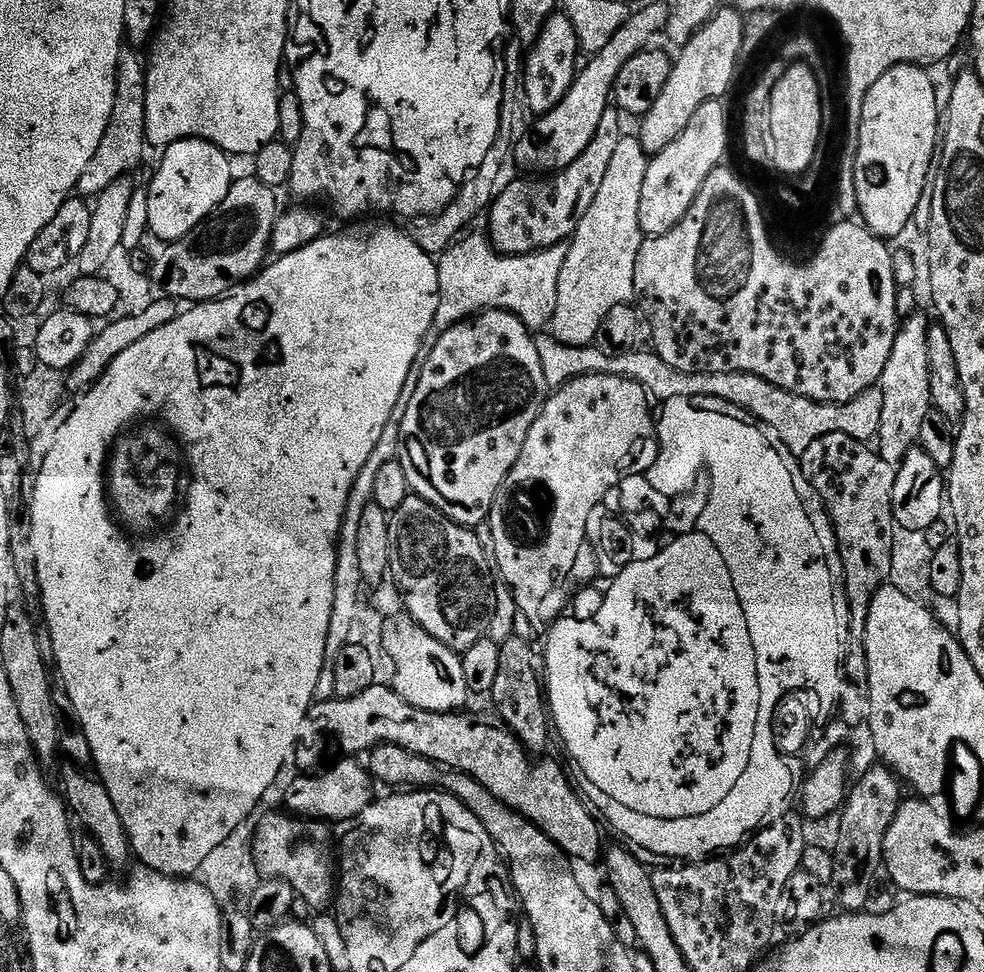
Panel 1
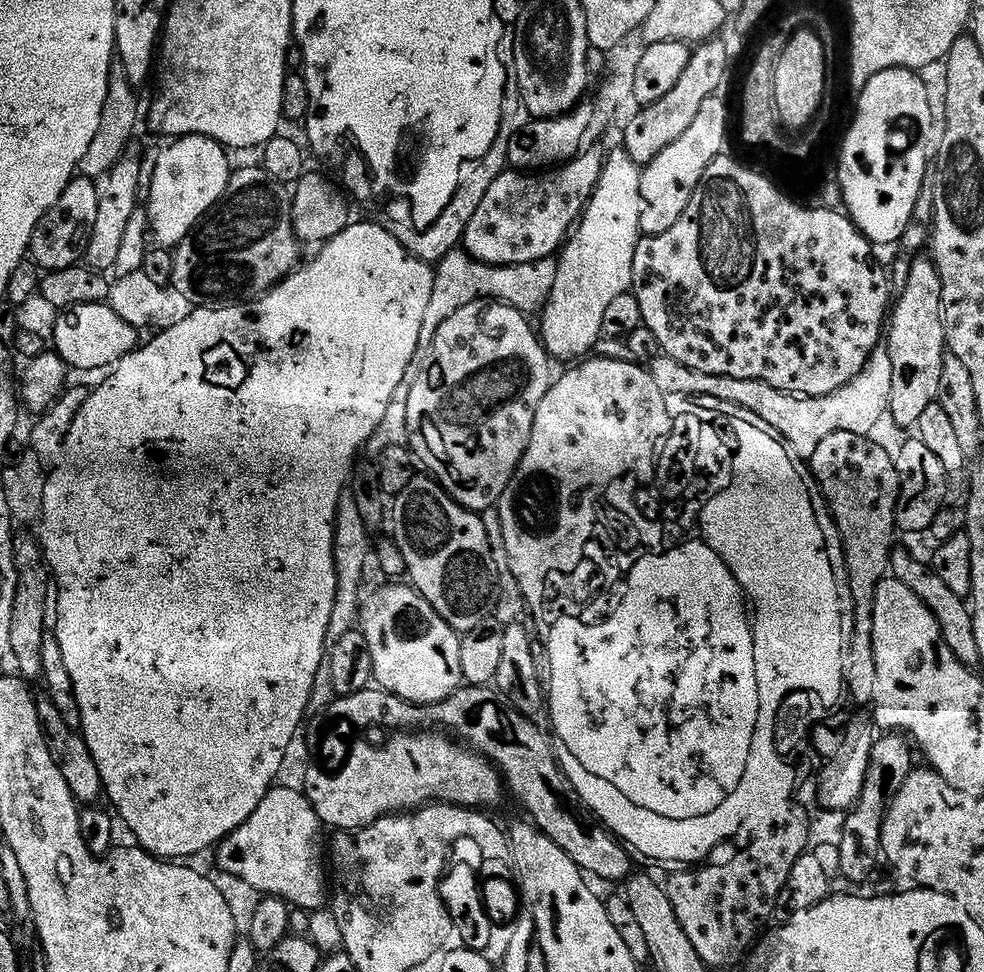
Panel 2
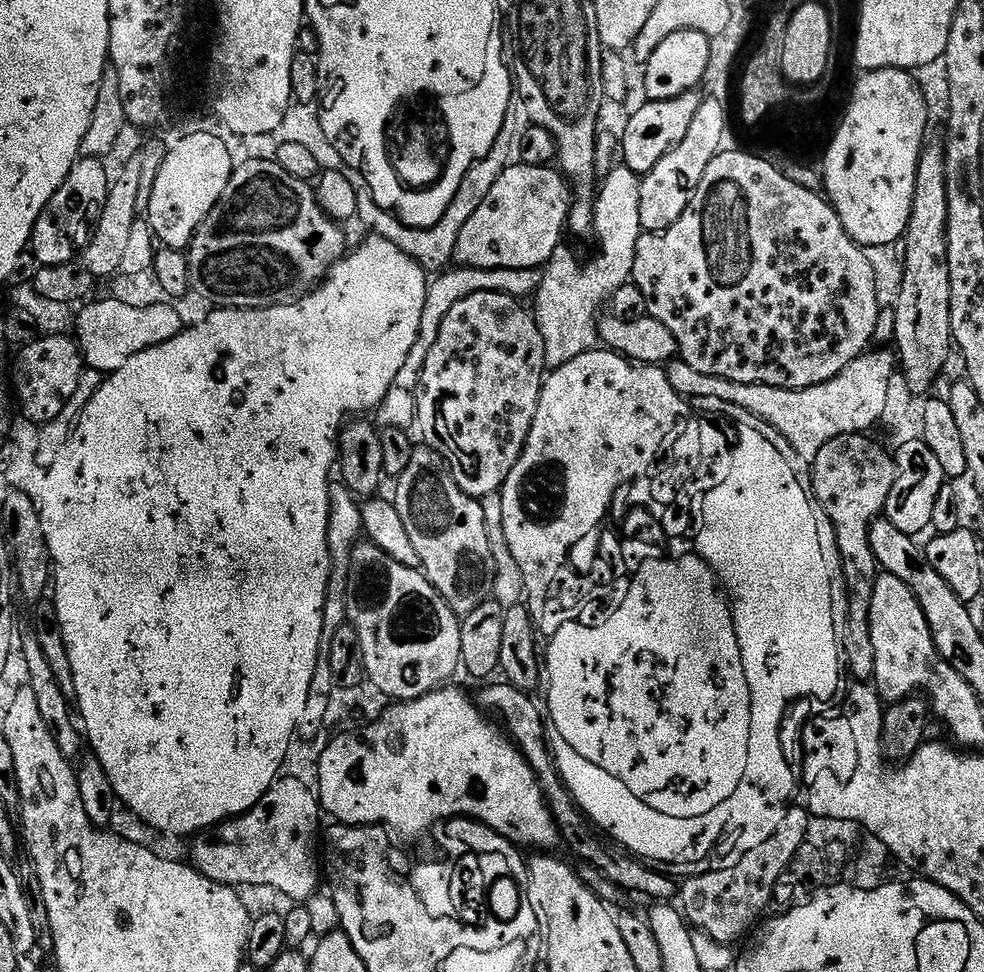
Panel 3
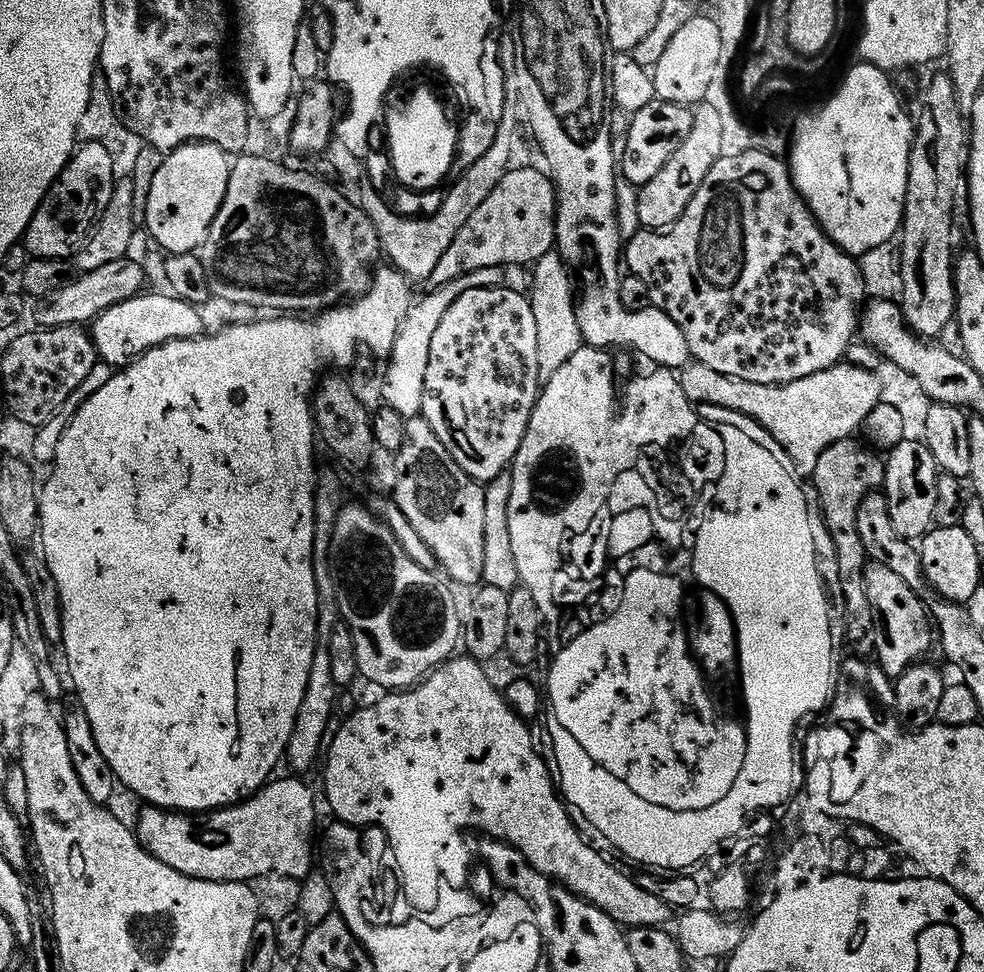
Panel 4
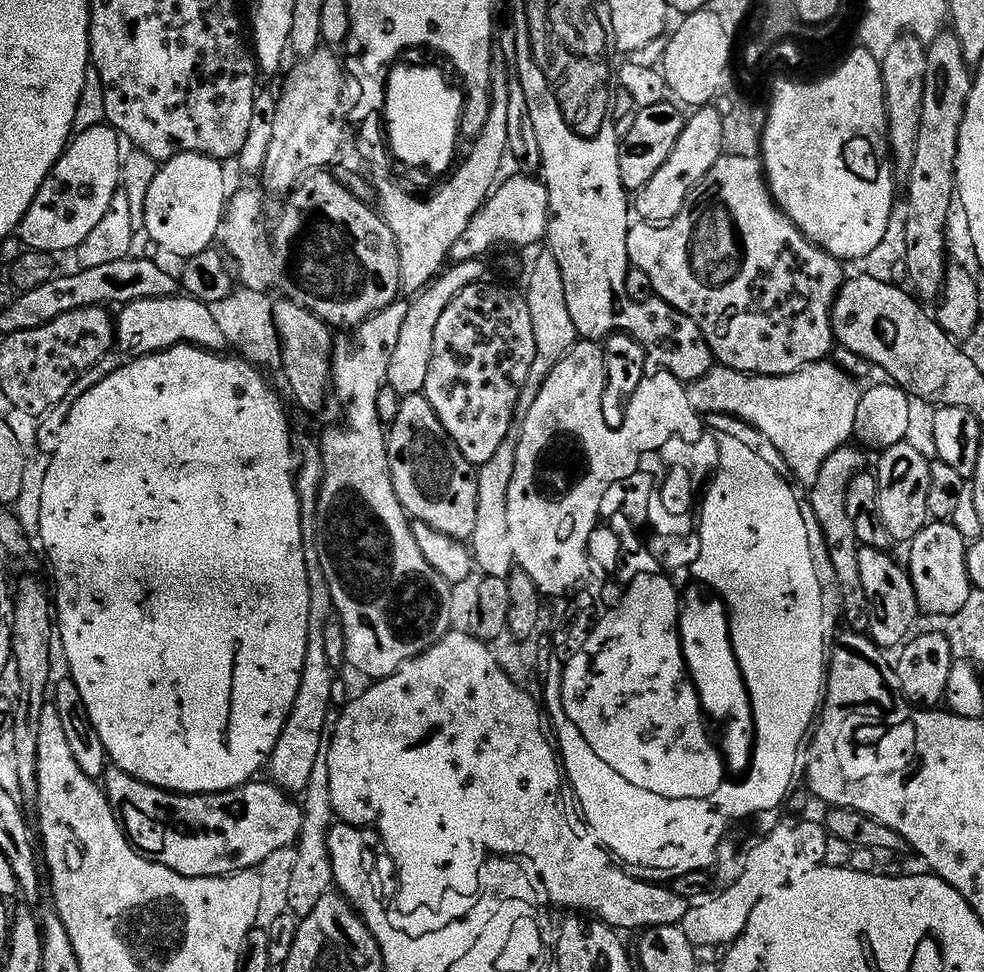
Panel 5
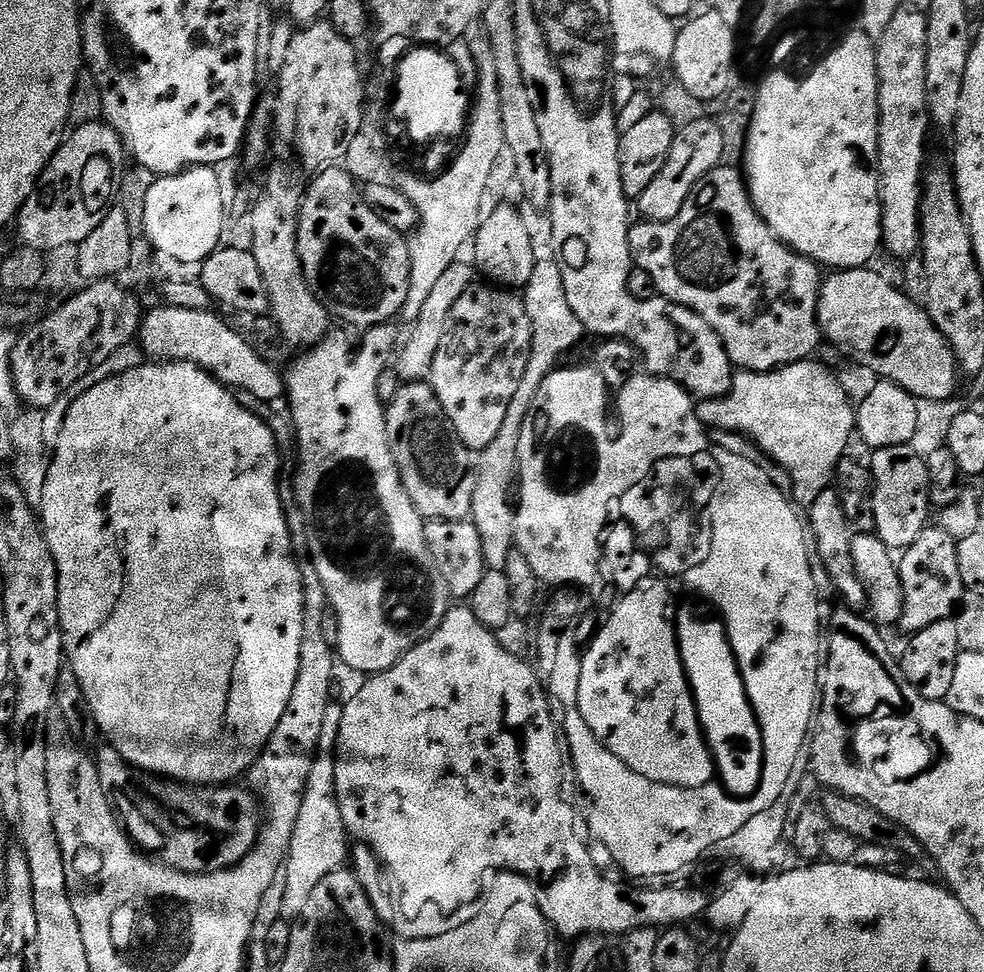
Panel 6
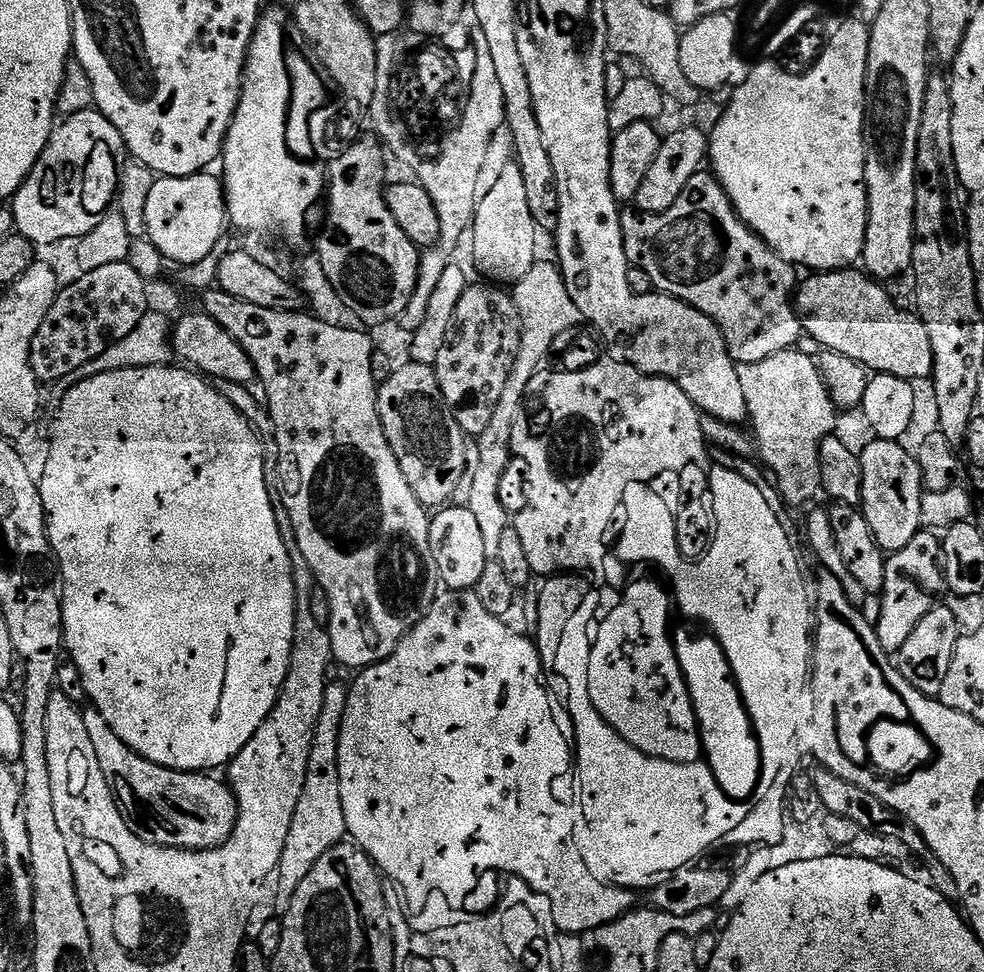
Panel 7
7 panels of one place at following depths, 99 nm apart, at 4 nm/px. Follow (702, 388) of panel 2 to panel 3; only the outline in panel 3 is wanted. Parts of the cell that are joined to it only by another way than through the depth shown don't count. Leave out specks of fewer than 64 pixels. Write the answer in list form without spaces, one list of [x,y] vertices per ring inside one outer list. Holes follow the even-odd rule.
[[[869,350],[854,358],[842,374],[809,388],[775,388],[765,384],[729,382],[726,378],[714,378],[694,370],[686,361],[676,358],[667,365],[670,386],[689,401],[714,399],[730,402],[752,416],[766,422],[781,437],[788,439],[787,447],[793,453],[810,462],[818,458],[818,450],[839,436],[867,433],[880,419],[885,419],[886,396],[890,378],[898,372],[898,356],[892,350]]]

